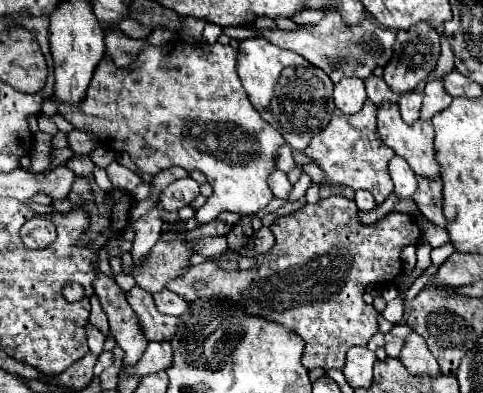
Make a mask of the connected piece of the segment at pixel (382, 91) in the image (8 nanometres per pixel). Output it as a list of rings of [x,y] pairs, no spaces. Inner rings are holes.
[[[371,75],[369,79],[363,81],[365,89],[367,89],[367,97],[369,101],[373,101],[375,105],[379,105],[383,99],[391,99],[391,101],[399,101],[399,95],[393,95],[391,89],[387,87],[387,83],[383,81],[383,77],[375,77]]]

